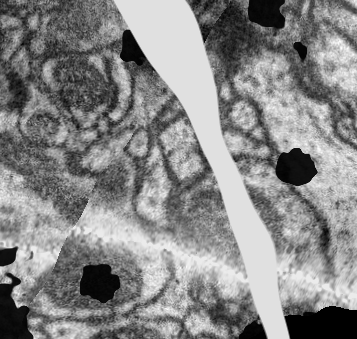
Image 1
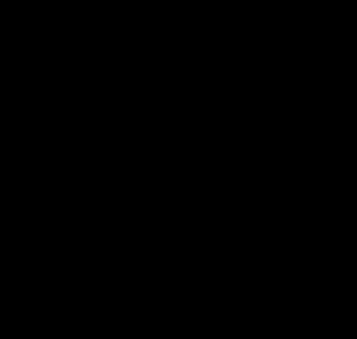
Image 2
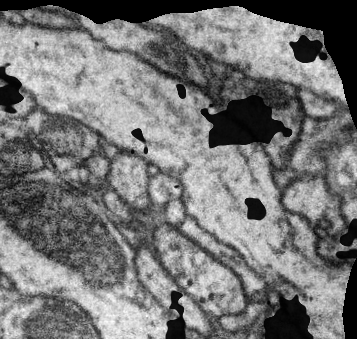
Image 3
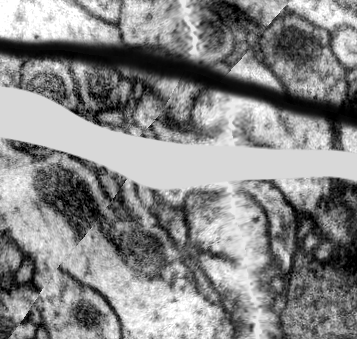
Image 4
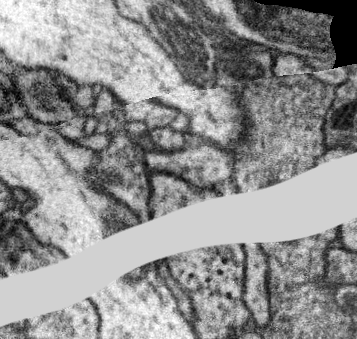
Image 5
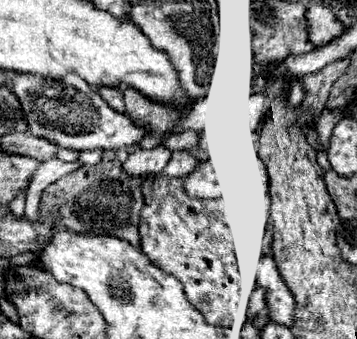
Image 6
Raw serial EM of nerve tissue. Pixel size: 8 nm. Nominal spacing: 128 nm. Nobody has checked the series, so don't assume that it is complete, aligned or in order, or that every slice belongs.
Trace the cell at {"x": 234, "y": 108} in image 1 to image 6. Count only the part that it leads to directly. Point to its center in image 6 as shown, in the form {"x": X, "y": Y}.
{"x": 140, "y": 162}

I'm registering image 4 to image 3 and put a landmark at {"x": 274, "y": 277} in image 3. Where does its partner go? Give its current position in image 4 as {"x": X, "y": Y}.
{"x": 309, "y": 224}

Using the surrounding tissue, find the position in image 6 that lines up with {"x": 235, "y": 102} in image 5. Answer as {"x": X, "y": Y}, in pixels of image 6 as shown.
{"x": 258, "y": 110}

